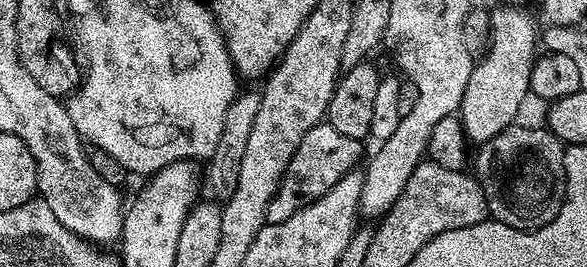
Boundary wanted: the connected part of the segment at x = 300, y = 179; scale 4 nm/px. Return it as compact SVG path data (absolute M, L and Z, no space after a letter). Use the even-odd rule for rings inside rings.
M328 122L317 123L308 133L304 133L304 141L300 141L300 149L292 153L292 161L288 161L288 169L272 197L268 201L267 223L279 223L288 221L292 213L304 209L309 203L315 203L332 185L340 181L348 172L355 170L363 162L363 140L344 137L337 129L332 129ZM358 162L360 162L358 164Z

